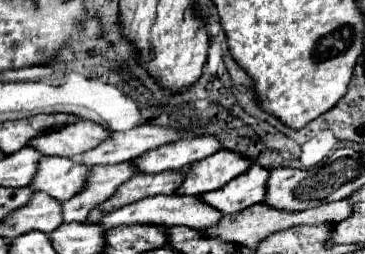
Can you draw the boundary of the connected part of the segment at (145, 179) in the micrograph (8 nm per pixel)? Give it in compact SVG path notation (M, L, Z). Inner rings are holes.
M164 171L154 175L144 173L138 177L130 177L130 181L126 181L126 185L120 185L118 193L114 193L114 197L110 197L110 201L106 201L106 205L100 205L98 209L110 213L132 201L140 201L154 195L170 195L180 183L182 183L180 171Z

